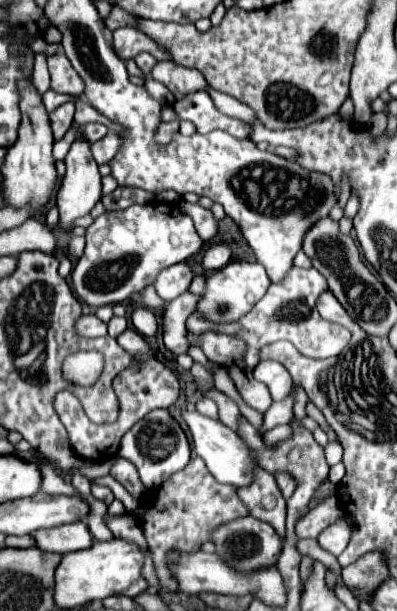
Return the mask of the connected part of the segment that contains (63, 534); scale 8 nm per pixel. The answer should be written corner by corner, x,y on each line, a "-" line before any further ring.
83,521
59,525
53,529
39,529
33,535
39,549
61,553
61,555
79,549
89,549
95,543
95,537
91,535
89,527

